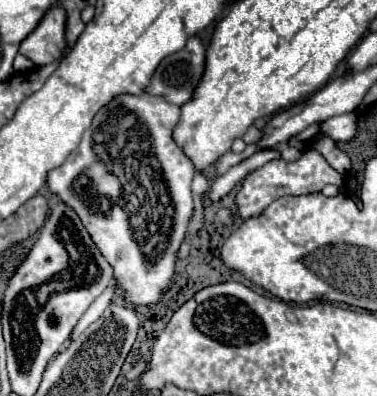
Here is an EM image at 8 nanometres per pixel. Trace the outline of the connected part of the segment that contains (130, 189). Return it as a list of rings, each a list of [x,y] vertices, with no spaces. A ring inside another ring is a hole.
[[[147,93],[117,95],[97,111],[91,127],[83,133],[79,147],[67,157],[67,161],[47,173],[49,191],[75,209],[93,243],[113,267],[117,291],[131,307],[151,305],[161,299],[175,275],[177,251],[193,215],[191,181],[195,169],[171,139],[177,119],[179,107],[167,103],[165,99]]]

